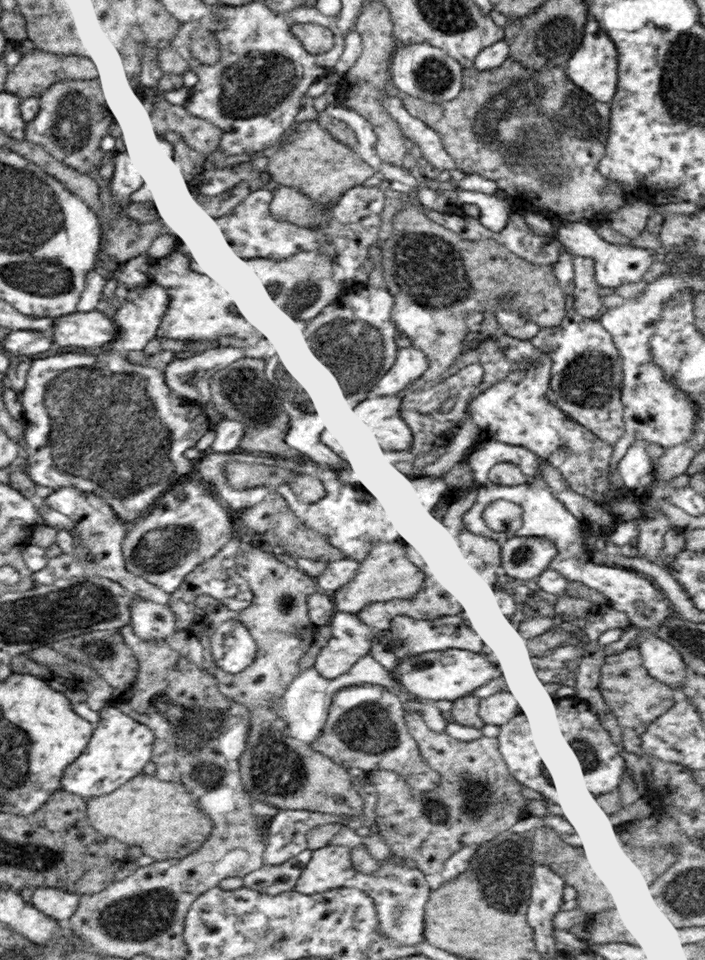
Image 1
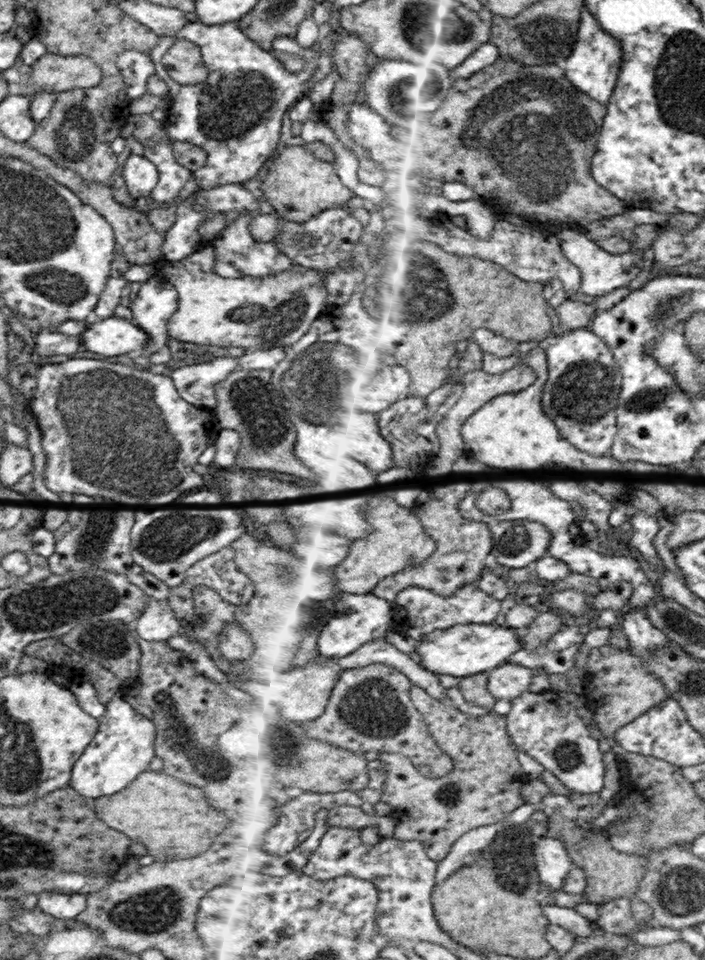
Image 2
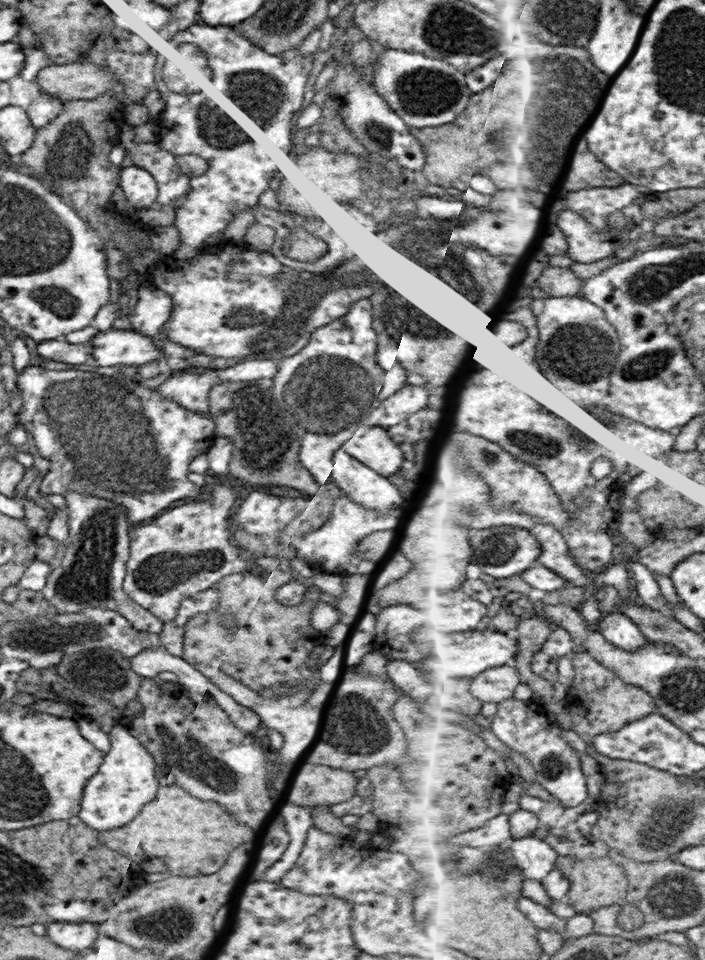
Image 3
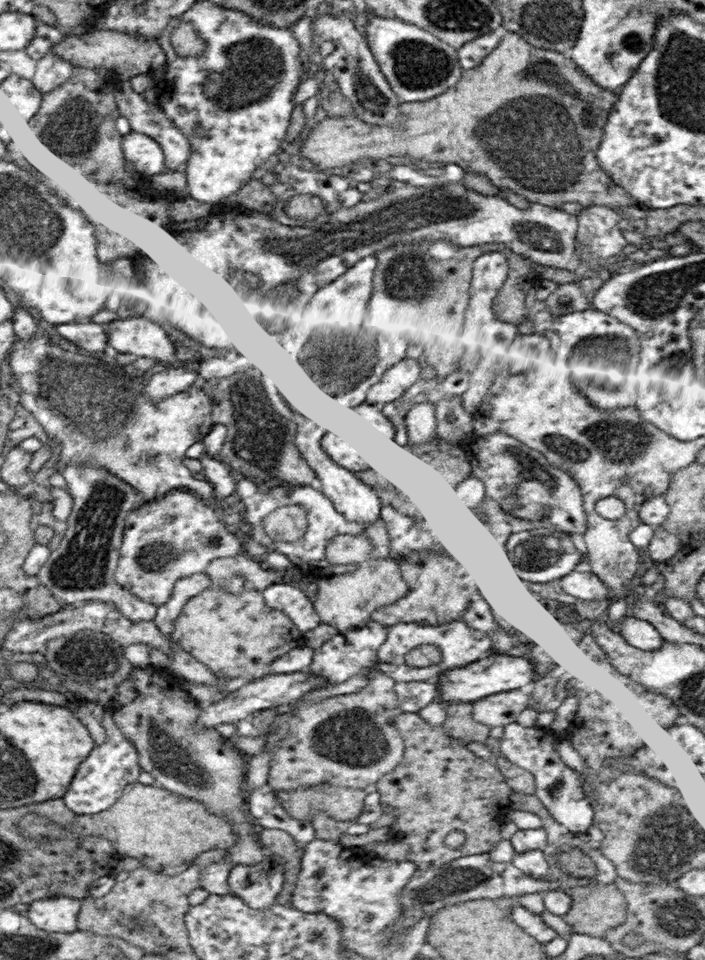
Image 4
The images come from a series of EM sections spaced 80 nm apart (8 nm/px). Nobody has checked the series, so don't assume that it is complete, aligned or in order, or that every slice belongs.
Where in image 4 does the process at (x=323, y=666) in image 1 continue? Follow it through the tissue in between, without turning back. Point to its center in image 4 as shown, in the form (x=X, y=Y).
(x=351, y=652)

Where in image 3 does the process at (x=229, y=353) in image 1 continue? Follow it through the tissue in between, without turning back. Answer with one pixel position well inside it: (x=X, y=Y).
(x=191, y=392)

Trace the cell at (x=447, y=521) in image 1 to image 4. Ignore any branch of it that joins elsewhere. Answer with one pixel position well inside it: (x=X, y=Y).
(x=439, y=584)

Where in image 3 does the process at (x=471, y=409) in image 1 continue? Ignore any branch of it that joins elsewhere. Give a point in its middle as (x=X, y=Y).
(x=491, y=405)

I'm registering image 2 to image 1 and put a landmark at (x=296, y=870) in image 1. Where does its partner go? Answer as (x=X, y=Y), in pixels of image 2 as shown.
(x=306, y=854)

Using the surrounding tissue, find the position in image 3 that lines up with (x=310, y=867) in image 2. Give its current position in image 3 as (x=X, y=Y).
(x=290, y=879)

